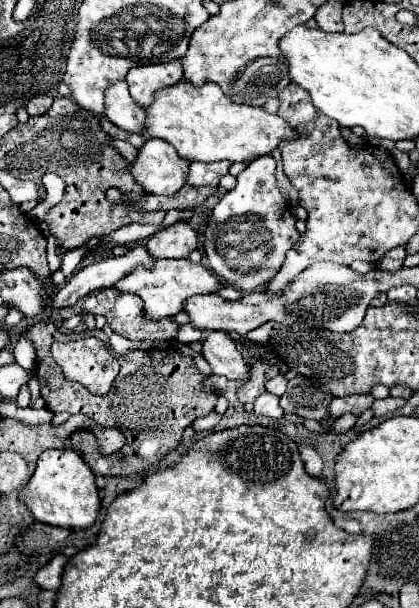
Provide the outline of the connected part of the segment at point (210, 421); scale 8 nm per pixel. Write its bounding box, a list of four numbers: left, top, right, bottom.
[192,412,222,432]

